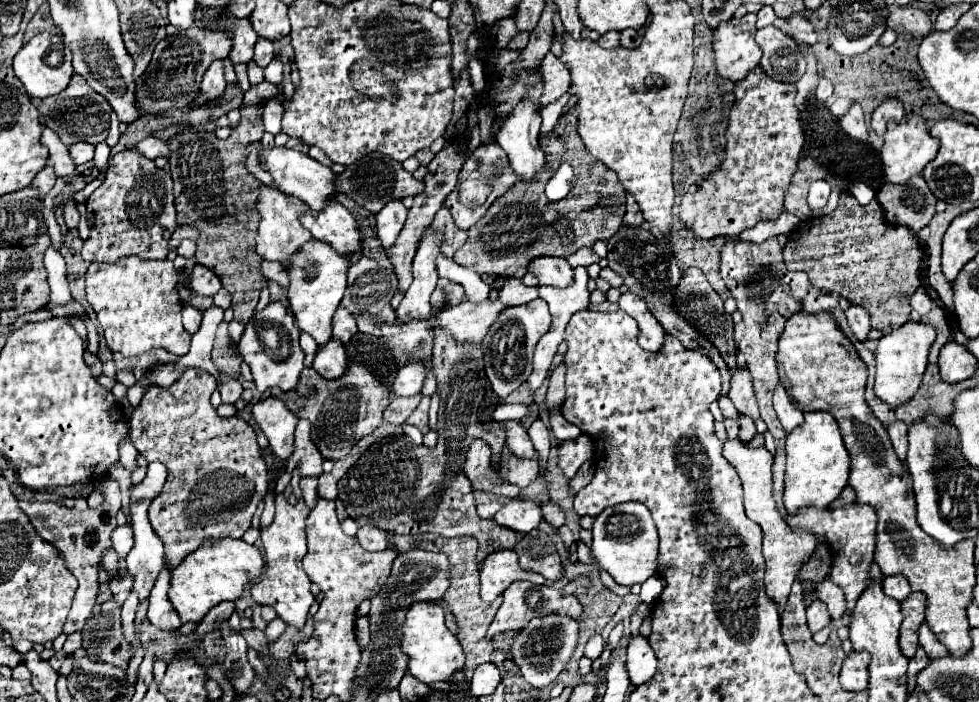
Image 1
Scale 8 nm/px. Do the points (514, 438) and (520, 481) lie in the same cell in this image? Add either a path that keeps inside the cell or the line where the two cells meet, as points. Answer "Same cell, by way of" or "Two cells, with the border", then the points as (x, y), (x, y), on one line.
Two cells, with the border (505, 448), (509, 449), (509, 451), (512, 453), (512, 456), (518, 458), (538, 460)

